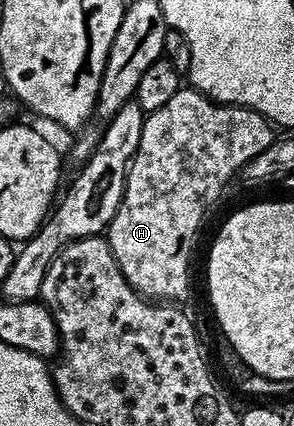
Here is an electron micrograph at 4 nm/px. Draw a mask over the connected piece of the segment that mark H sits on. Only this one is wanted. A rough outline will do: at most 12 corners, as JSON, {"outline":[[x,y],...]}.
{"outline":[[180,87],[147,113],[105,239],[179,302],[207,204],[277,138]]}

